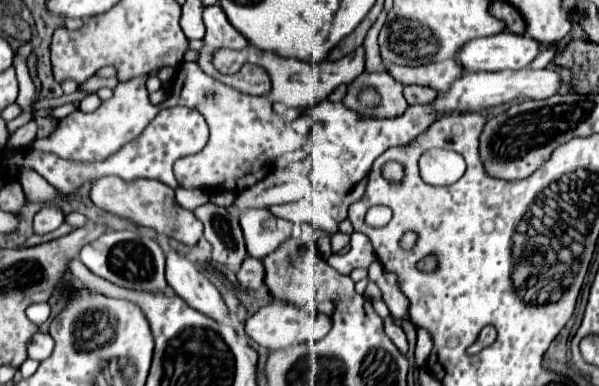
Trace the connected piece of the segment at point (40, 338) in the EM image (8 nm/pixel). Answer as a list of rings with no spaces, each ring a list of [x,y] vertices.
[[[37,332],[37,334],[27,342],[27,354],[29,354],[29,358],[41,362],[41,360],[45,360],[45,358],[51,356],[53,346],[55,346],[55,342],[53,342],[53,338],[51,338],[49,334]]]

